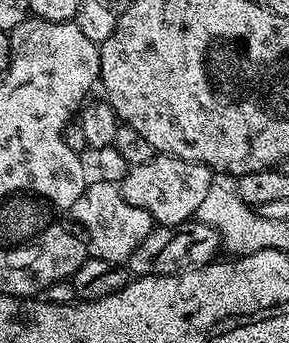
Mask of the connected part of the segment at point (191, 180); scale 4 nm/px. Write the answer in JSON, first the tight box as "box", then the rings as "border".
{"box":[119,154,215,225],"border":[[[157,154],[152,160],[132,165],[119,183],[119,187],[123,198],[127,202],[131,202],[131,206],[139,206],[139,210],[147,210],[147,214],[151,214],[158,225],[182,224],[184,220],[196,217],[199,205],[203,203],[203,198],[207,198],[207,190],[211,190],[215,186],[213,179],[215,179],[215,173],[206,164]]]}

